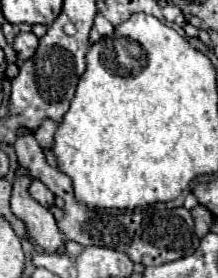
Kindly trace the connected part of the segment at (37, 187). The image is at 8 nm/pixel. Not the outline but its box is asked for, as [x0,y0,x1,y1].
[28,179,54,207]

